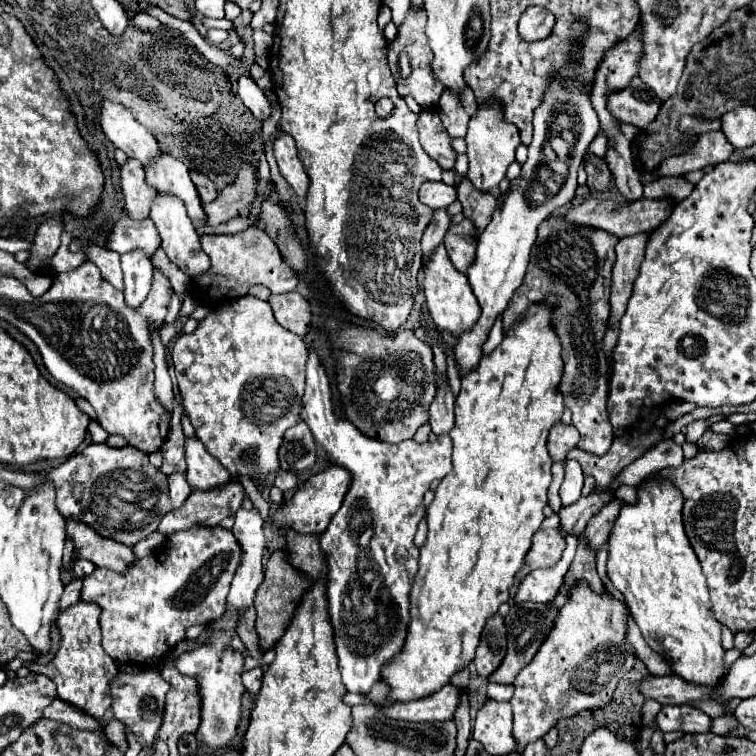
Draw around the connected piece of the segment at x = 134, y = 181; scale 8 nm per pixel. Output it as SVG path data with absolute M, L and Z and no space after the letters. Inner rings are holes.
M134 158L128 160L126 166L122 166L120 172L120 184L126 198L126 212L134 220L146 220L150 216L150 208L156 198L156 190L152 190L146 184L146 172L140 162Z

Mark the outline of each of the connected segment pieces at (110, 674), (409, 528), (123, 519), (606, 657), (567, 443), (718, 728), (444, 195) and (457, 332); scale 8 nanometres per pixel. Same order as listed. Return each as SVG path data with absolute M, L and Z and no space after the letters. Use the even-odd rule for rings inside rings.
M78 600L76 604L68 606L66 610L60 612L56 624L60 630L60 648L54 656L54 660L32 666L34 672L46 674L58 688L58 698L74 704L82 712L102 720L104 712L110 708L110 692L108 692L108 682L112 682L118 676L118 666L116 662L104 652L100 644L100 606L96 602L86 602Z
M314 348L308 350L306 392L304 392L304 408L300 412L300 418L308 424L316 442L326 450L328 460L332 464L346 468L352 478L340 510L332 516L328 528L320 534L320 548L328 562L326 600L328 600L330 624L334 628L334 644L336 644L342 682L348 692L368 694L370 688L376 682L380 682L382 666L386 666L402 652L408 636L410 590L418 572L418 558L420 558L420 548L414 546L414 534L418 522L426 515L422 498L434 478L442 478L452 470L452 440L450 436L438 436L438 440L424 442L424 444L416 444L414 440L388 444L388 442L366 438L352 422L336 414L330 380ZM366 514L372 516L372 528L374 528L370 542L366 542Z
M90 444L52 472L40 476L40 480L52 482L62 516L78 518L104 538L126 546L134 546L156 532L160 518L172 510L166 476L148 462L148 454L132 446L110 448L106 444Z
M582 582L570 590L570 602L560 608L560 618L548 634L540 654L518 674L514 696L513 736L518 744L544 738L562 718L576 716L582 710L604 708L612 702L616 684L634 666L634 650L626 642L628 608L608 592L596 596Z
M560 422L560 424L552 426L550 436L548 436L548 452L550 452L552 460L554 462L564 462L568 452L572 448L576 448L578 440L580 440L580 434L572 424L566 426L566 424Z
M726 714L712 721L711 732L716 735L727 735L739 725L736 718L732 715Z
M424 182L420 186L420 202L430 206L432 210L448 208L456 200L456 188L444 182Z
M444 246L436 248L430 264L424 266L422 286L424 286L424 292L426 292L426 306L428 306L430 314L432 314L434 324L440 330L450 332L454 338L460 338L464 332L468 332L468 330L474 328L474 324L480 318L480 304L478 304L476 296L472 294L472 288L468 284L466 274L458 272L452 266L452 262L450 262Z

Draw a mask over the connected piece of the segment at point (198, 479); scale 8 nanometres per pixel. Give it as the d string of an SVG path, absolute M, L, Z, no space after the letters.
M196 436L186 438L186 462L186 476L194 490L206 490L228 482L228 472L218 462L214 462L214 458L206 452L204 444Z

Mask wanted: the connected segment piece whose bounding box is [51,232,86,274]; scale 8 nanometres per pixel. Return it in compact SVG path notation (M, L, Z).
M63 232L61 235L61 245L56 254L52 257L51 268L55 273L69 272L85 262L84 253L72 253L69 251L69 245L72 242L72 235Z

